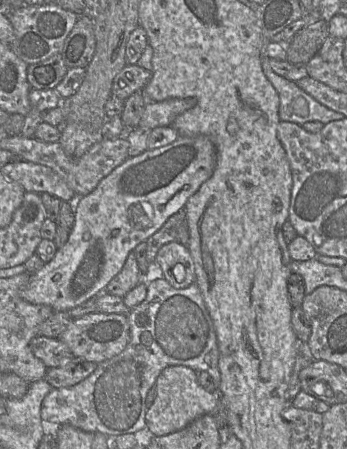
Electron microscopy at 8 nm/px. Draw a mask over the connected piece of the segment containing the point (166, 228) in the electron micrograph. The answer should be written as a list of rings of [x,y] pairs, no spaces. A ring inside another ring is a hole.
[[[185,208],[172,215],[163,227],[147,241],[147,261],[155,262],[160,248],[171,242],[178,242],[188,247],[190,240],[189,225]]]

